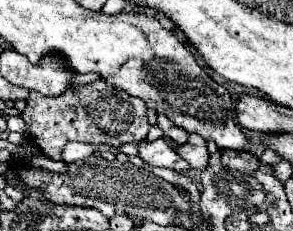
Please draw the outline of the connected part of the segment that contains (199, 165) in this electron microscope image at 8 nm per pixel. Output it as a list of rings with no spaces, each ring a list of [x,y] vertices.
[[[189,134],[189,140],[187,144],[183,146],[175,146],[175,152],[189,162],[191,168],[197,168],[197,170],[205,170],[207,168],[207,162],[209,162],[209,152],[205,148],[205,140],[197,134]]]

